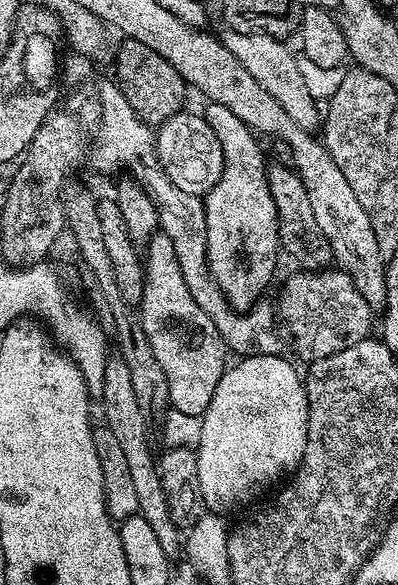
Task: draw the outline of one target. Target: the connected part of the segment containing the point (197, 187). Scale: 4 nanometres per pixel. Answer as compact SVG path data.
M178 111L173 117L158 124L155 131L155 148L161 161L161 169L165 169L169 181L173 181L173 185L177 185L181 193L193 193L203 197L213 189L213 185L217 185L223 172L221 141L217 141L217 133L209 129L202 114L190 115L189 111Z

